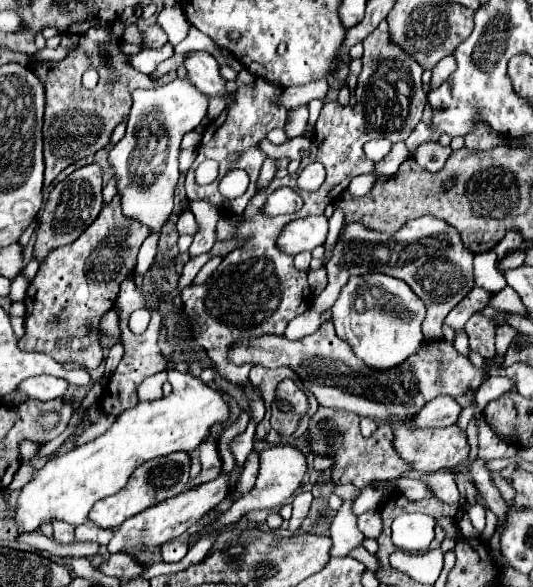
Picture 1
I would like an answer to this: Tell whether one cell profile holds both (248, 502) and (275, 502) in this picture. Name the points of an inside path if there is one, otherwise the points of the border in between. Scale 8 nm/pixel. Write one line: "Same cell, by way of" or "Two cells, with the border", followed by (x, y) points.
Same cell, by way of (262, 504)

